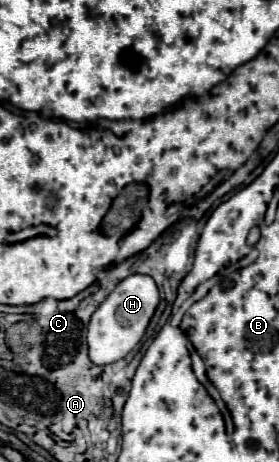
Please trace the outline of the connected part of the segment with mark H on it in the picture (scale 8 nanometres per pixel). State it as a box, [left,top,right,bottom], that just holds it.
[87,274,159,366]

